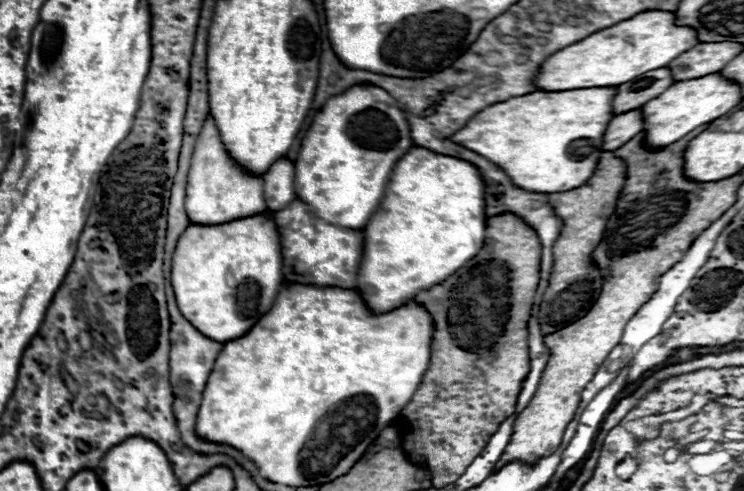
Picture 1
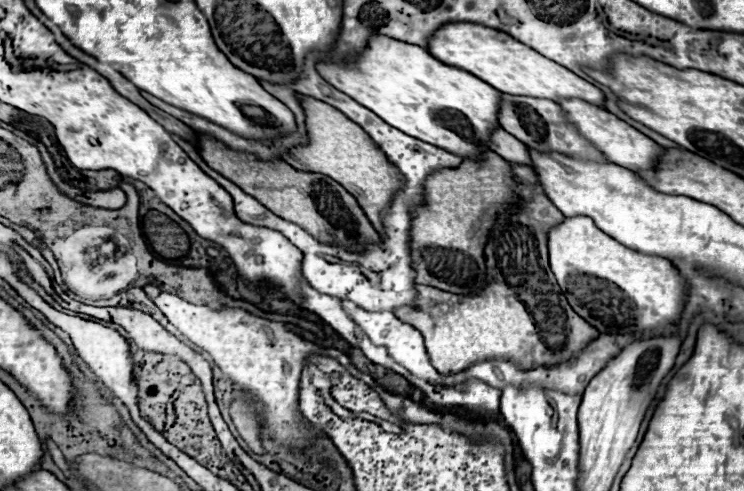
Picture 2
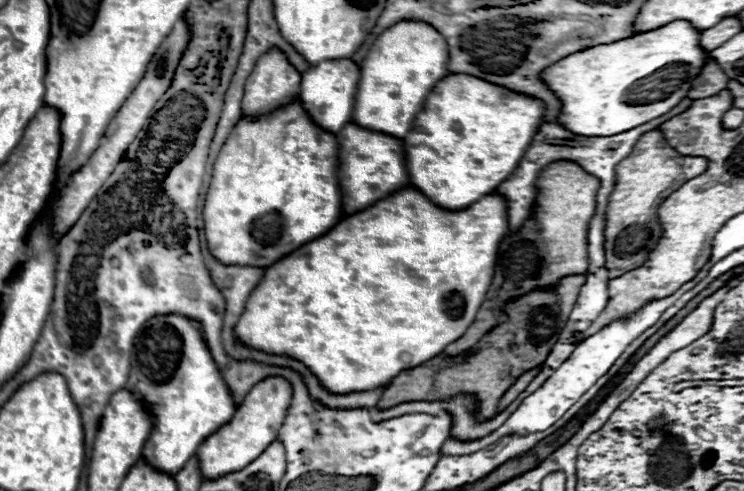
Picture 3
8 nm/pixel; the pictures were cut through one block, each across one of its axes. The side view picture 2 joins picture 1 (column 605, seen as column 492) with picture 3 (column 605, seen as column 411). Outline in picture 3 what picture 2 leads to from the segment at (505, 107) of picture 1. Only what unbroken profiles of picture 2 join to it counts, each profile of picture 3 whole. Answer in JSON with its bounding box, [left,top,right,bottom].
[542,20,712,136]

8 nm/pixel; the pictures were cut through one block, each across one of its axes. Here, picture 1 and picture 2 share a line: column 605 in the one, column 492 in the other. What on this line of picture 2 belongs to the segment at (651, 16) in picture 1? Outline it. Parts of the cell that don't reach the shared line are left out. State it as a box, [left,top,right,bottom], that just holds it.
[428,22,604,108]

